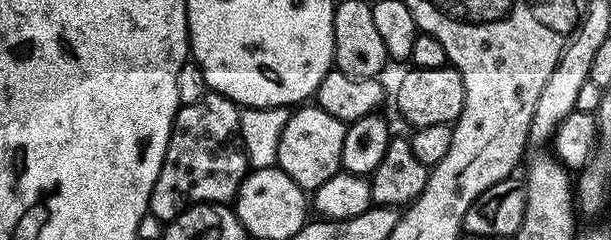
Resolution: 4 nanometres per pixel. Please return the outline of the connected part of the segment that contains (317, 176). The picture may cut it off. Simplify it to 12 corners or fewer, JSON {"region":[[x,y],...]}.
{"region":[[295,107],[277,167],[303,190],[341,169],[347,125]]}

